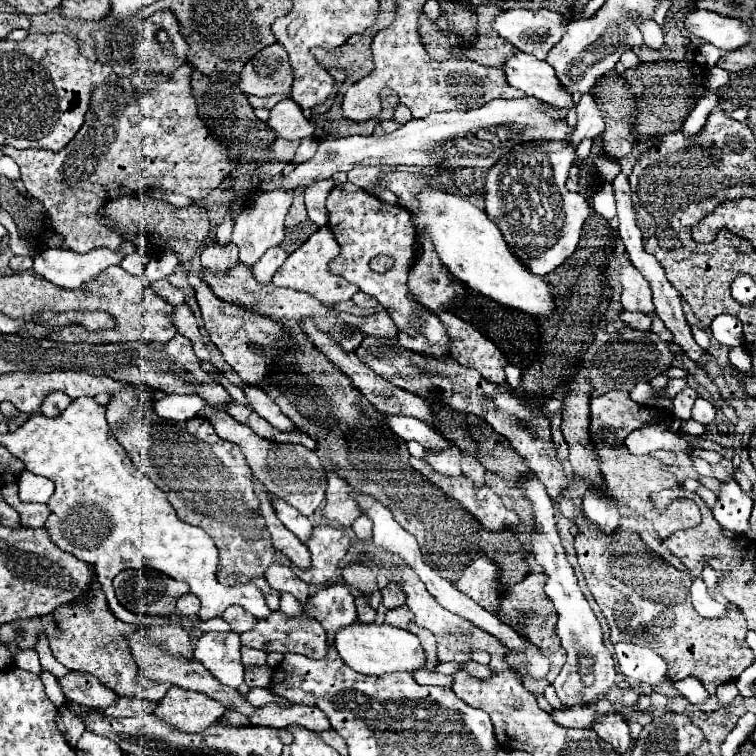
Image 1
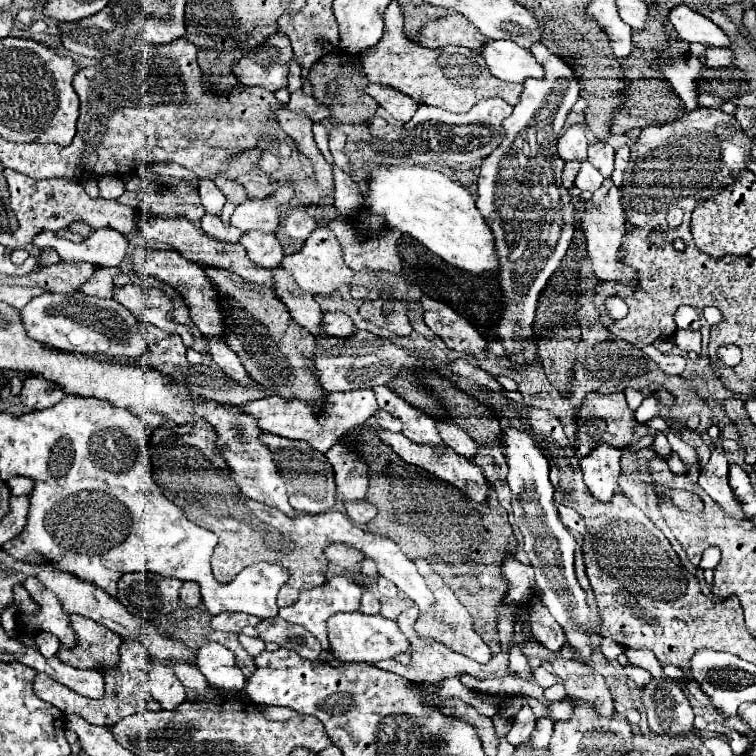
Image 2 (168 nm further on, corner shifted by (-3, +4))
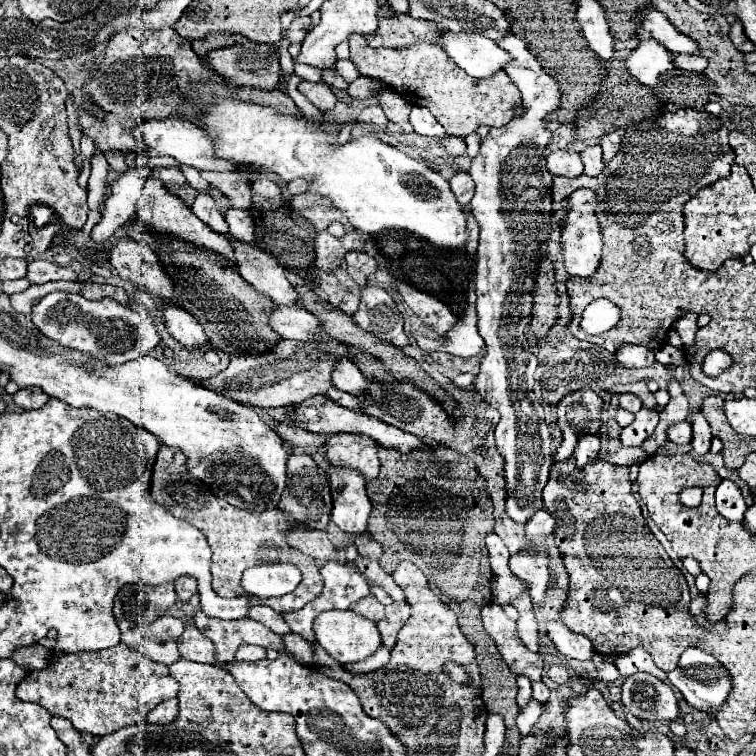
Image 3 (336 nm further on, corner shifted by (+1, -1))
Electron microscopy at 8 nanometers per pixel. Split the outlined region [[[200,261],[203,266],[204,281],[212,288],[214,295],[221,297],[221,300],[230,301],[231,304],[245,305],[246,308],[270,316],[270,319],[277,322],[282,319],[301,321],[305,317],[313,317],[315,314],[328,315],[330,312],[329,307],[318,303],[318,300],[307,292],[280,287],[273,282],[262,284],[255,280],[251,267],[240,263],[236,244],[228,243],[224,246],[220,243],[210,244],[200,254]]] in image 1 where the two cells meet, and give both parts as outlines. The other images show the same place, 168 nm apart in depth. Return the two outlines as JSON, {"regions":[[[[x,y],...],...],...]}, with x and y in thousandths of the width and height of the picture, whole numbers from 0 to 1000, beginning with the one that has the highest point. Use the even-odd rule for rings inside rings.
{"regions":[[[[282,321],[272,325],[265,336],[266,351],[283,360],[286,366],[298,366],[306,351],[316,347],[316,329],[312,323],[302,321],[292,325]]],[[[317,345],[306,351],[298,366],[286,366],[283,360],[270,353],[267,360],[270,360],[270,372],[280,381],[284,392],[292,393],[292,397],[304,398],[306,402],[324,403],[325,407],[332,407],[349,418],[357,418],[357,422],[366,426],[373,422],[398,425],[403,419],[414,419],[417,415],[434,417],[437,413],[435,406],[421,401],[421,397],[406,386],[370,380],[361,373],[356,373],[356,376],[341,373],[332,360],[332,353],[317,348]]]]}

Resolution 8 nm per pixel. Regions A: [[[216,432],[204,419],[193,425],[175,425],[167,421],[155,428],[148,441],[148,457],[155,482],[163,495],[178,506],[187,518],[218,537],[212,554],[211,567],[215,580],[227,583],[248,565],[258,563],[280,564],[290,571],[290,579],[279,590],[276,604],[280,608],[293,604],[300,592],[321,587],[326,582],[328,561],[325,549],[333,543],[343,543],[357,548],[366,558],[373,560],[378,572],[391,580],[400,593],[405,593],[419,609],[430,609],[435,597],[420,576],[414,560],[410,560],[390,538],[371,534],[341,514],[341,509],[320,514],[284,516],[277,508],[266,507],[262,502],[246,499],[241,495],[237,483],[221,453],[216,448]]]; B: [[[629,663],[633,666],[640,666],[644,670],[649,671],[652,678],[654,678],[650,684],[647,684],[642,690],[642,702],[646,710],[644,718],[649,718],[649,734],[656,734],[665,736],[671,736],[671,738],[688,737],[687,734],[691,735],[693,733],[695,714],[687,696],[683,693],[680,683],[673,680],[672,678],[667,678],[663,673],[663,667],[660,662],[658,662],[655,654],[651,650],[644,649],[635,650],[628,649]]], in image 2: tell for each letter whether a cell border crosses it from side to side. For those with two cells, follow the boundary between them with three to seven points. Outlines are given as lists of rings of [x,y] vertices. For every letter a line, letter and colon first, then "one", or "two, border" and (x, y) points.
A: one
B: one

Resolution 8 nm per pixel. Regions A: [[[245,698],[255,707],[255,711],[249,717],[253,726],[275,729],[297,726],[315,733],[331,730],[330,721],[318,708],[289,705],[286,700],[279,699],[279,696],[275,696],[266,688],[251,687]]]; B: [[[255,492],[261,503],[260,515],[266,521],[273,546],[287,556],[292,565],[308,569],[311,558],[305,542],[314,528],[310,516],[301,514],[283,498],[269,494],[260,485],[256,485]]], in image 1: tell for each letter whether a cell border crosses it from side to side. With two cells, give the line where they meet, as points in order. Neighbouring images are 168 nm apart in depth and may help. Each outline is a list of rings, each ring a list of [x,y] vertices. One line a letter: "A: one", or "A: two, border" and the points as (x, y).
A: two, border (288, 706), (271, 702), (255, 707)
B: two, border (271, 495), (270, 506), (274, 514), (285, 527), (304, 543)

